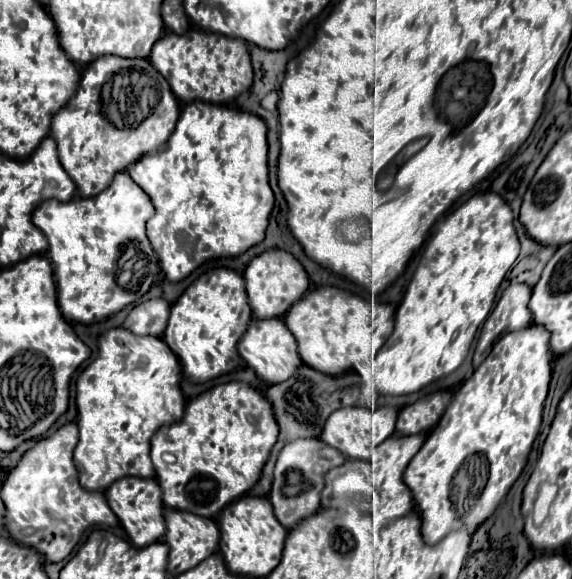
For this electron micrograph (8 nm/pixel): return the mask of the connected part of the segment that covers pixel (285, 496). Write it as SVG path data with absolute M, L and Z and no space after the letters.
M309 438L309 440L293 440L285 444L281 450L275 472L273 472L273 486L269 492L269 500L273 504L277 520L289 530L299 520L315 514L321 506L321 490L323 490L323 476L345 462L345 456L337 452L337 448L329 448L321 438Z

